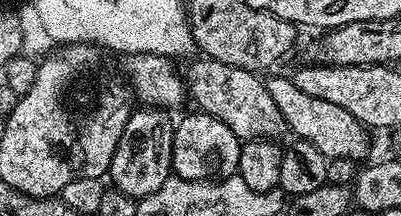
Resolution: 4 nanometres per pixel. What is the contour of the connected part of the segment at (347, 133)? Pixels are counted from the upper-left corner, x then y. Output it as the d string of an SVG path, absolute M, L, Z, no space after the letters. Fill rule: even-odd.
M289 75L269 77L266 80L268 94L272 94L272 102L284 114L284 122L287 129L297 139L312 142L320 154L324 154L327 160L336 158L348 158L349 160L365 161L370 152L370 140L366 125L362 124L348 110L334 105L332 102L324 102L320 98L312 98L299 90Z

